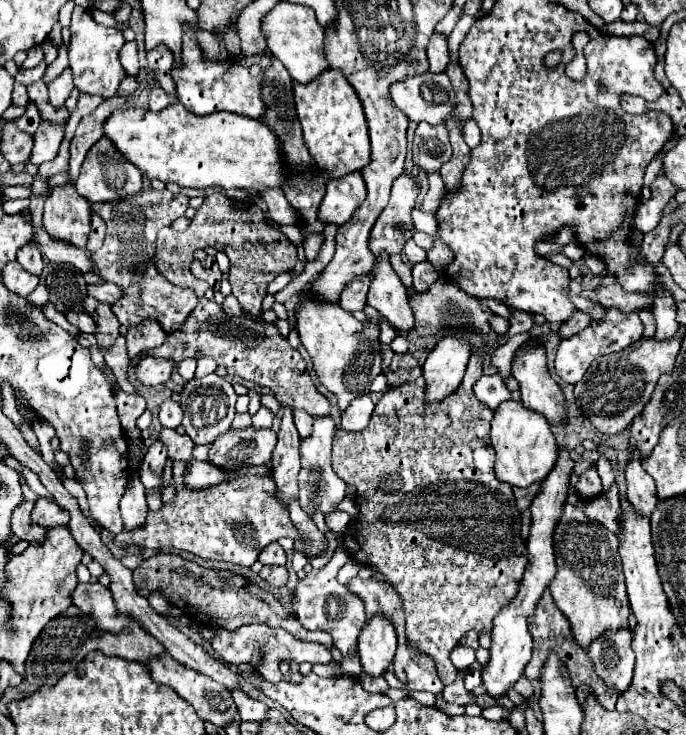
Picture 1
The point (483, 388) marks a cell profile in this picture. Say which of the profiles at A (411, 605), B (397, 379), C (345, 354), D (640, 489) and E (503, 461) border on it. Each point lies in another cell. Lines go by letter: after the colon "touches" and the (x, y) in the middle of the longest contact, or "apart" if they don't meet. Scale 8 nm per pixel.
A: touches (476, 396)
B: apart
C: apart
D: apart
E: touches (501, 403)

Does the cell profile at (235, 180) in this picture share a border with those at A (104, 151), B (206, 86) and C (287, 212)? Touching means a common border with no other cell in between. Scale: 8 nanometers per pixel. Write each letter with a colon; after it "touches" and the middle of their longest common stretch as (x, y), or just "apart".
A: touches (122, 154)
B: touches (214, 112)
C: touches (270, 187)

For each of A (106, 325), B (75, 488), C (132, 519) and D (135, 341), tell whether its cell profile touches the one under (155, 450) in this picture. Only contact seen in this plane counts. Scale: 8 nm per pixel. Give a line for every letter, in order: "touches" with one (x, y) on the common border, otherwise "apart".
A: apart
B: apart
C: touches (140, 480)
D: apart

